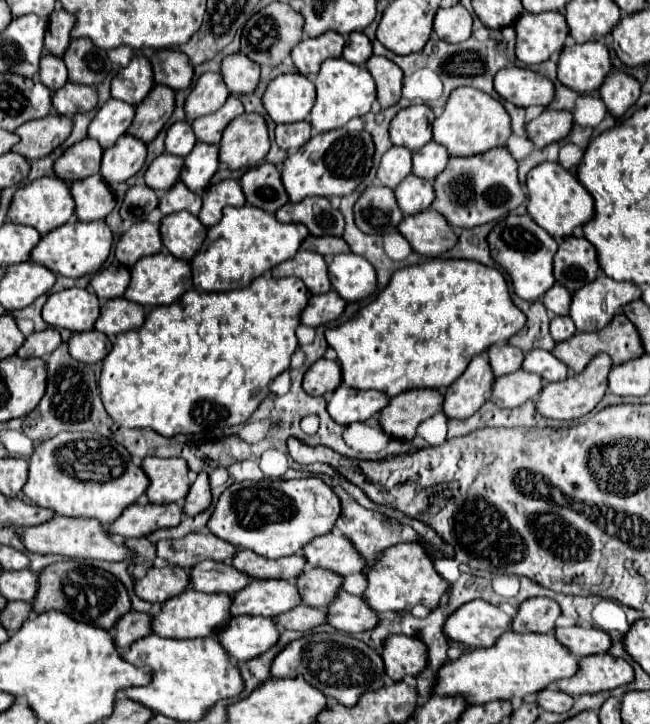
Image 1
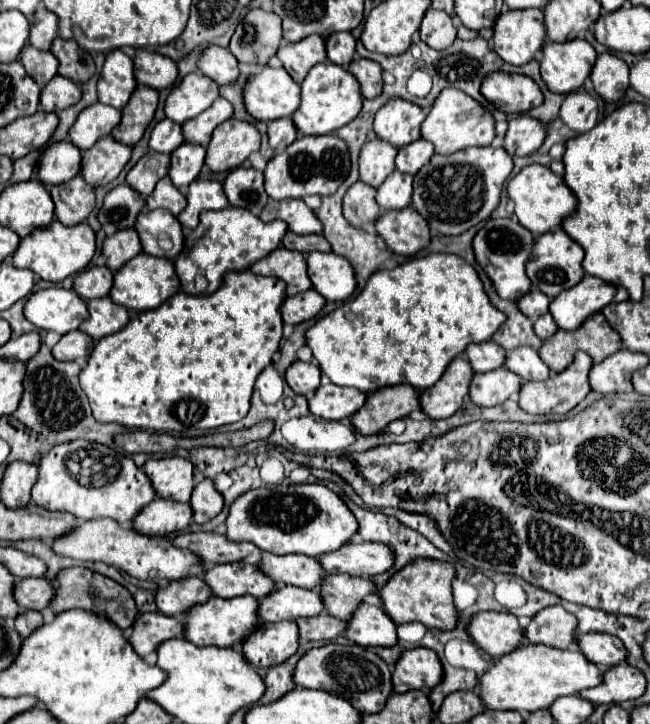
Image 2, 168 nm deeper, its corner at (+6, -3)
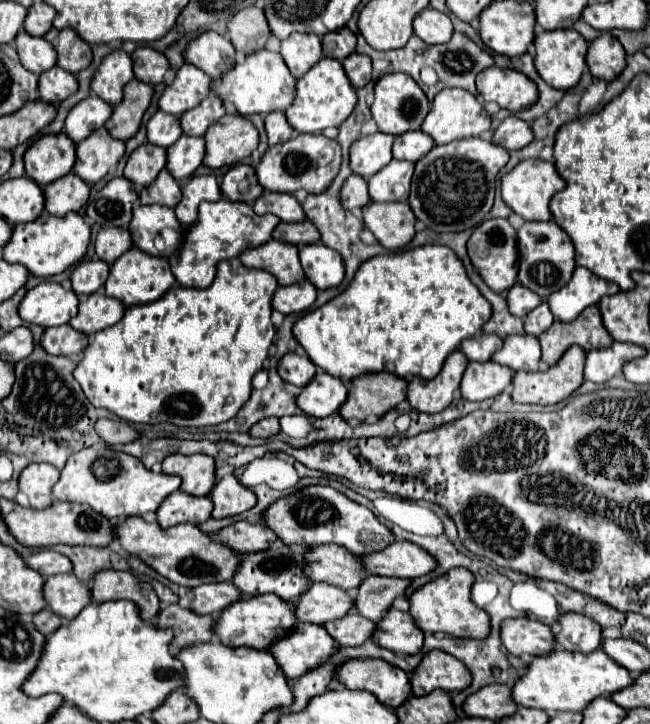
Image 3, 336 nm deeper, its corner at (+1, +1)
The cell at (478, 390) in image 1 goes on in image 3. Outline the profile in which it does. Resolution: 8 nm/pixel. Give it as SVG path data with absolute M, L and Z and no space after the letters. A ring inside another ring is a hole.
M455 350L447 362L443 364L441 374L437 374L431 382L423 378L409 380L407 400L419 412L441 412L445 410L459 392L459 384L469 360L461 350Z

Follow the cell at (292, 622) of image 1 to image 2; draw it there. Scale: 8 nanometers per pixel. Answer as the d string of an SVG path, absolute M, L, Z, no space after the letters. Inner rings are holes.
M324 612L316 618L300 618L298 628L302 640L334 640L346 632L346 622Z

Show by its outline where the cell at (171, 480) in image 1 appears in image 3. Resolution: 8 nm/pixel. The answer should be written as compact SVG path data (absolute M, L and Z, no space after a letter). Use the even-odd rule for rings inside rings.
M171 454L163 460L163 474L175 474L181 478L181 492L193 496L207 496L215 482L215 462L205 454Z

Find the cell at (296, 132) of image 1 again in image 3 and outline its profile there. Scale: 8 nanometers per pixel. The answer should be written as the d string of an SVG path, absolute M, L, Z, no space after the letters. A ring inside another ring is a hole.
M271 112L271 114L267 114L265 116L265 130L267 130L267 136L269 136L269 146L283 144L293 134L293 128L289 126L289 122L287 122L283 112Z

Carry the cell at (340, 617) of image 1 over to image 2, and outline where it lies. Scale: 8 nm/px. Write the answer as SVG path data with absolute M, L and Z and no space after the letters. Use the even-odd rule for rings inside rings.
M362 604L354 612L354 618L348 622L348 630L344 636L360 646L390 648L398 642L396 624L392 622L392 618L386 616L382 608L370 604Z

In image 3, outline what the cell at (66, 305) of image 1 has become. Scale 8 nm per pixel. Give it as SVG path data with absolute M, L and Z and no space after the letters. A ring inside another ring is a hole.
M43 282L31 288L19 304L19 316L43 328L63 326L77 314L77 294L55 282Z

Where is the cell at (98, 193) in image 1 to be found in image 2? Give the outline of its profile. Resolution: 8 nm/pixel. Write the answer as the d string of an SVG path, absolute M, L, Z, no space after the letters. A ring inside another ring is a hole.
M82 176L52 186L50 194L54 200L56 218L66 226L84 222L94 208L94 190L84 182Z

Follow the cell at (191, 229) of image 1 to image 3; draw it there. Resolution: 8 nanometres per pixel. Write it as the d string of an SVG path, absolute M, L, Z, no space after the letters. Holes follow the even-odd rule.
M139 204L139 206L135 206L133 220L129 224L129 230L131 230L131 236L133 236L133 244L139 250L147 252L147 254L161 254L161 252L155 250L153 238L165 226L181 230L181 224L175 218L175 212L171 208L159 206L159 204L151 204L151 206Z

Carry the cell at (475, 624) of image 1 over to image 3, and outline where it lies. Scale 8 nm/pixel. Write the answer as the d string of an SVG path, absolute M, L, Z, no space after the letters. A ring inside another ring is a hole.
M505 618L501 624L501 642L513 656L533 658L535 654L555 648L553 632L539 620Z

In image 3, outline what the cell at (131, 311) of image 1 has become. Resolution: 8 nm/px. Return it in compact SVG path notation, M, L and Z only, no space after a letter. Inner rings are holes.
M95 292L79 302L79 314L69 322L83 334L95 334L103 328L113 326L125 314L125 306L103 292Z

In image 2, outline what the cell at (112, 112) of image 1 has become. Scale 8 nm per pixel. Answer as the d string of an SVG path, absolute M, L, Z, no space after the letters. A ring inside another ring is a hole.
M92 104L88 108L84 108L76 122L70 126L68 130L68 138L72 140L72 144L76 144L80 150L88 150L90 146L94 146L94 142L106 134L110 134L110 130L120 122L120 112L106 106L106 104Z

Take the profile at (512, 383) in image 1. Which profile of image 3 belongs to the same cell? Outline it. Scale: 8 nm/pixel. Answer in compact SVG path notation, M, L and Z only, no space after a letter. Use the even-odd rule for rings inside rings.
M493 360L489 362L469 362L463 380L461 394L467 400L487 400L505 392L513 384L513 370L501 366Z

